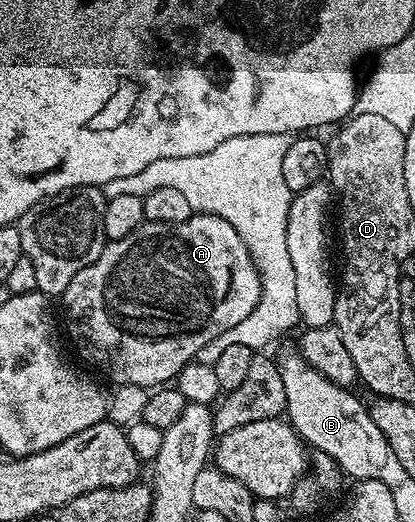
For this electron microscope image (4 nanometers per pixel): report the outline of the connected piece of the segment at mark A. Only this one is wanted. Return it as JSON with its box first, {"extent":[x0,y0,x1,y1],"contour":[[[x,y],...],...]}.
{"extent":[59,212,261,391],"contour":[[[194,212],[193,216],[187,218],[186,221],[180,221],[174,225],[145,221],[131,235],[106,243],[99,259],[83,267],[83,271],[79,271],[79,275],[75,275],[71,283],[67,283],[67,291],[61,294],[59,304],[65,308],[65,329],[69,332],[70,339],[77,344],[78,355],[87,364],[94,365],[101,373],[106,373],[114,381],[114,386],[135,384],[149,391],[154,387],[161,387],[172,382],[180,375],[181,368],[196,358],[200,348],[206,347],[211,339],[222,335],[223,331],[231,331],[231,327],[243,323],[243,319],[247,319],[247,315],[255,311],[260,298],[261,275],[257,272],[243,239],[239,239],[239,231],[235,231],[235,227],[231,227],[231,223],[227,223],[227,219],[219,215]]]}

